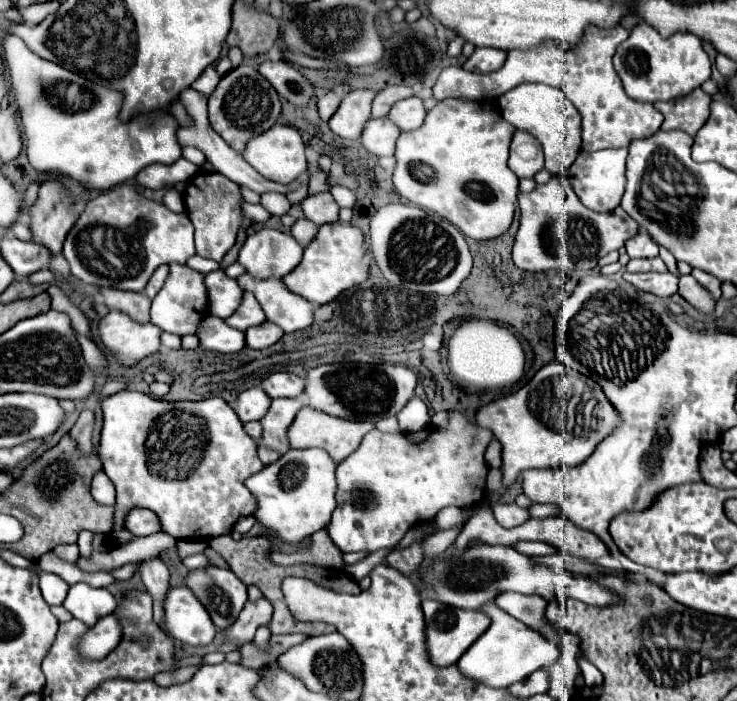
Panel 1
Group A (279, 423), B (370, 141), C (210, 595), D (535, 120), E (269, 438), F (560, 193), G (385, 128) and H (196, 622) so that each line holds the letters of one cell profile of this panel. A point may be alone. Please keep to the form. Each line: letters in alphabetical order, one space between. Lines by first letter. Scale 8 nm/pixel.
A E
B G
C
D
F
H

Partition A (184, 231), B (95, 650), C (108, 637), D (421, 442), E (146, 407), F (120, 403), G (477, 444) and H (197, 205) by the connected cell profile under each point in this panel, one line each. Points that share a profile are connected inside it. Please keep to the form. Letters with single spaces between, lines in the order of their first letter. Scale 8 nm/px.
A
B C
D G
E F
H

